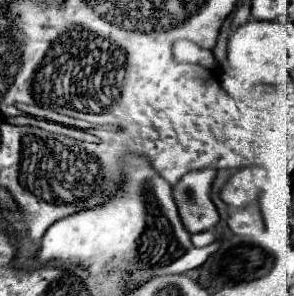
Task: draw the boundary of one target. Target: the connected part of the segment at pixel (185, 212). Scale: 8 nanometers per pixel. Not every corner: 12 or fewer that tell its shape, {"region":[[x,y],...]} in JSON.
{"region":[[192,170],[174,186],[184,228],[216,226],[210,200],[216,170]]}

